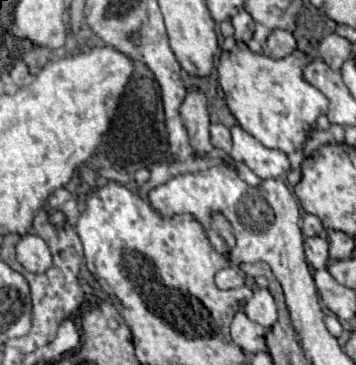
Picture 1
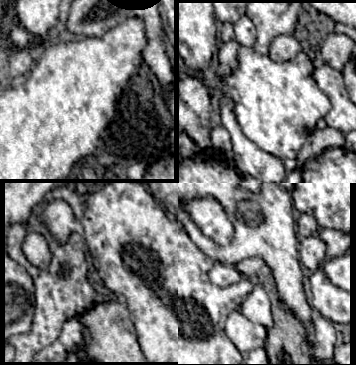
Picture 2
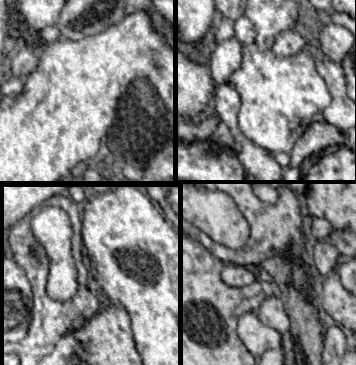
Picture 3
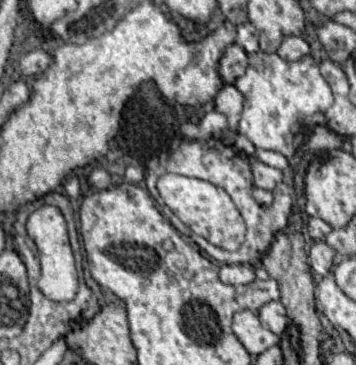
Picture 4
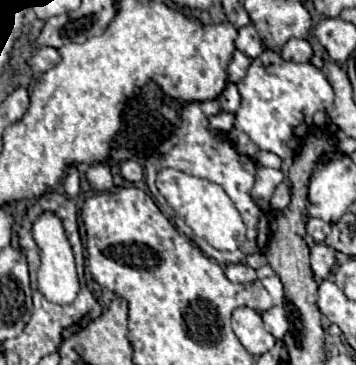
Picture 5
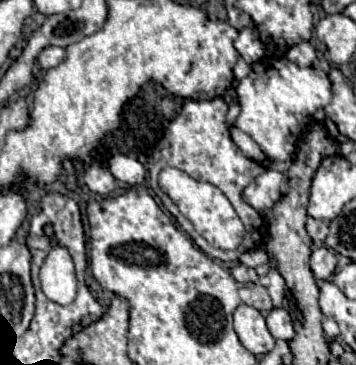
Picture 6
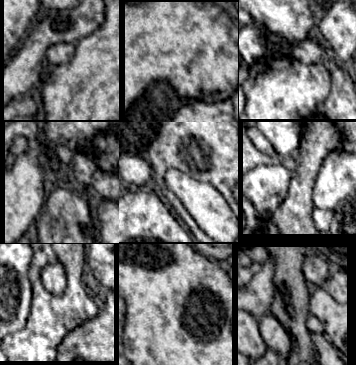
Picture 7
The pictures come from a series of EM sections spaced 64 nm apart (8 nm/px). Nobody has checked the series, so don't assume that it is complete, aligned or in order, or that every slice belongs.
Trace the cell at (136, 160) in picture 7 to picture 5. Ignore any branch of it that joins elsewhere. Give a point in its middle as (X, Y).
(131, 171)

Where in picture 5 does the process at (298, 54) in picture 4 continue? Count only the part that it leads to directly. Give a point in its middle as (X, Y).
(297, 51)

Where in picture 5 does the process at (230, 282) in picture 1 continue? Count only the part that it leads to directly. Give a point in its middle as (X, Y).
(242, 274)

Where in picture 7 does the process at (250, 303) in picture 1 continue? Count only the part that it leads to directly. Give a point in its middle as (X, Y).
(270, 329)

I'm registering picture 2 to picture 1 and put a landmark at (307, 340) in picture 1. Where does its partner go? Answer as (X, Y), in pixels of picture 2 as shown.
(300, 339)

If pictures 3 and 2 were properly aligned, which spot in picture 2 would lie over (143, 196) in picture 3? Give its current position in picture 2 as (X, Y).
(145, 189)

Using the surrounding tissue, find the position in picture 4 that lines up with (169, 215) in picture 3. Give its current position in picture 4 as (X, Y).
(166, 211)

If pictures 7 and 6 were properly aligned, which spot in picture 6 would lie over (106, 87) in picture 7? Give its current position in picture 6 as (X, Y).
(102, 89)

